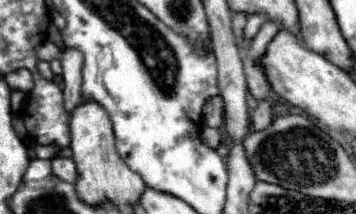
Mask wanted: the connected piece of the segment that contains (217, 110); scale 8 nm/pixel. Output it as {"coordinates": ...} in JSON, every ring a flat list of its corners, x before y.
{"coordinates":[[211,98,203,108,205,124,223,124,223,102,221,98]]}

